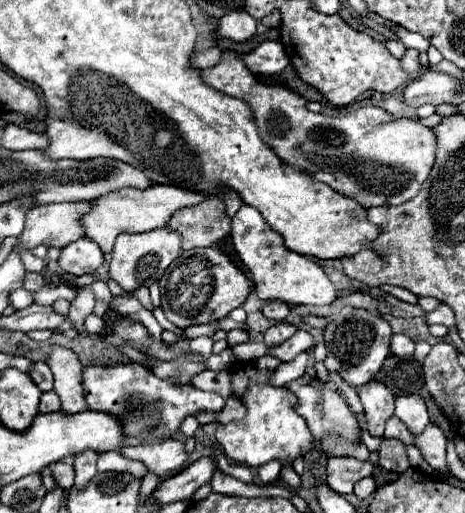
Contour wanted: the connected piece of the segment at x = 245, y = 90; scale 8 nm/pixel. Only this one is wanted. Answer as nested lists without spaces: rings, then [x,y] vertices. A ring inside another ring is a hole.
[[[227,51],[211,69],[203,71],[203,81],[221,93],[227,93],[231,97],[243,99],[249,103],[255,121],[259,125],[261,137],[275,149],[275,153],[295,169],[301,169],[309,173],[313,179],[327,183],[335,191],[355,199],[361,207],[377,207],[377,205],[401,205],[409,199],[413,199],[423,181],[429,177],[431,167],[435,163],[435,151],[437,151],[437,135],[433,127],[423,125],[417,117],[393,117],[381,107],[365,105],[359,107],[353,113],[341,115],[341,117],[327,117],[321,113],[311,113],[305,107],[305,99],[297,95],[291,89],[279,87],[279,85],[263,85],[257,79],[251,77],[249,69],[243,67],[243,61],[233,53]]]

